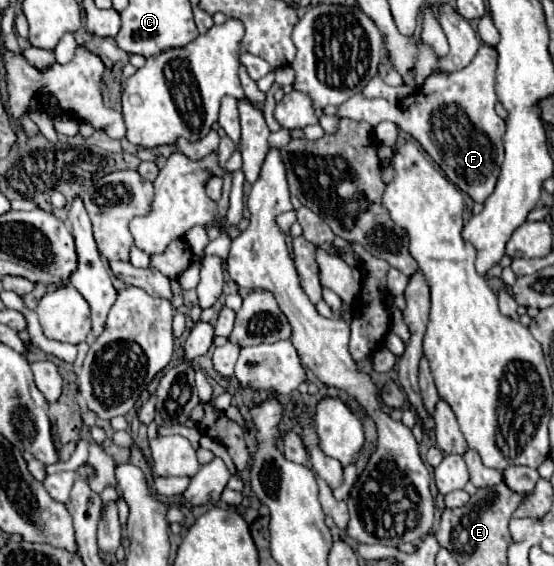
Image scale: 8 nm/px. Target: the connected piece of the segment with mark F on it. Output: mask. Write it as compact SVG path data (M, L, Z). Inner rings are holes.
M481 44L477 56L467 68L451 74L429 76L417 90L415 102L409 106L393 106L385 98L367 100L361 94L355 94L337 106L335 116L351 120L365 118L373 126L381 120L395 122L403 132L423 146L423 150L439 164L439 168L455 186L459 186L475 202L485 202L495 188L499 168L503 164L505 120L501 120L495 112L495 68L495 48Z

